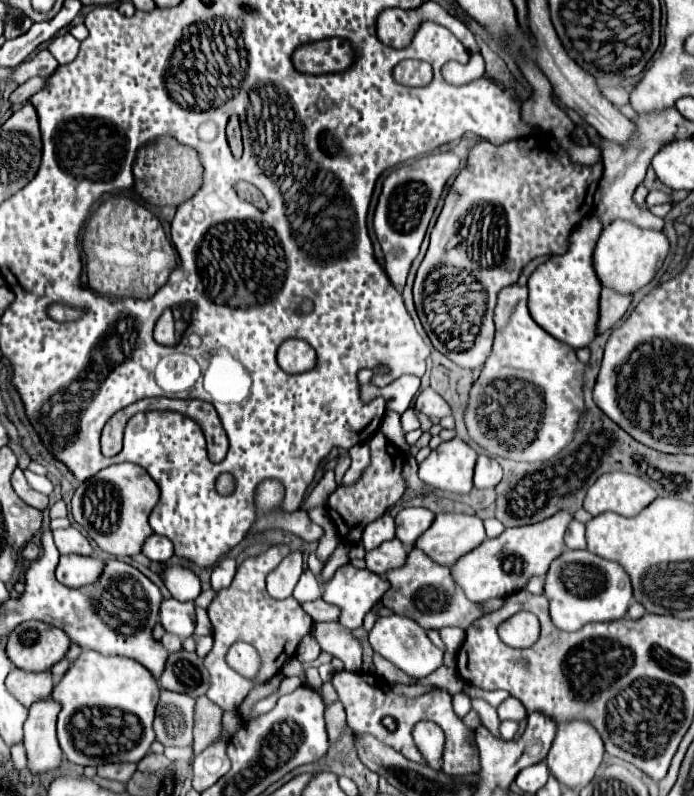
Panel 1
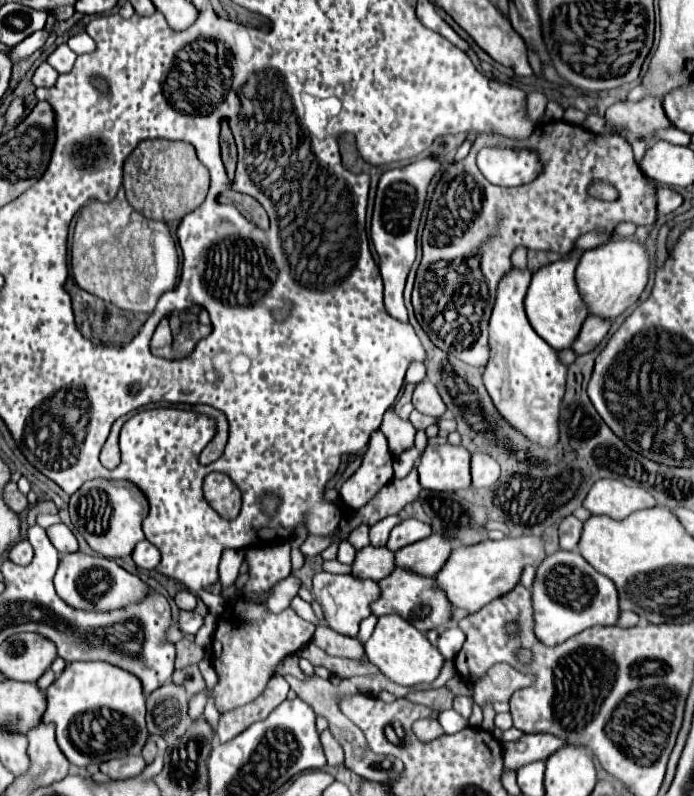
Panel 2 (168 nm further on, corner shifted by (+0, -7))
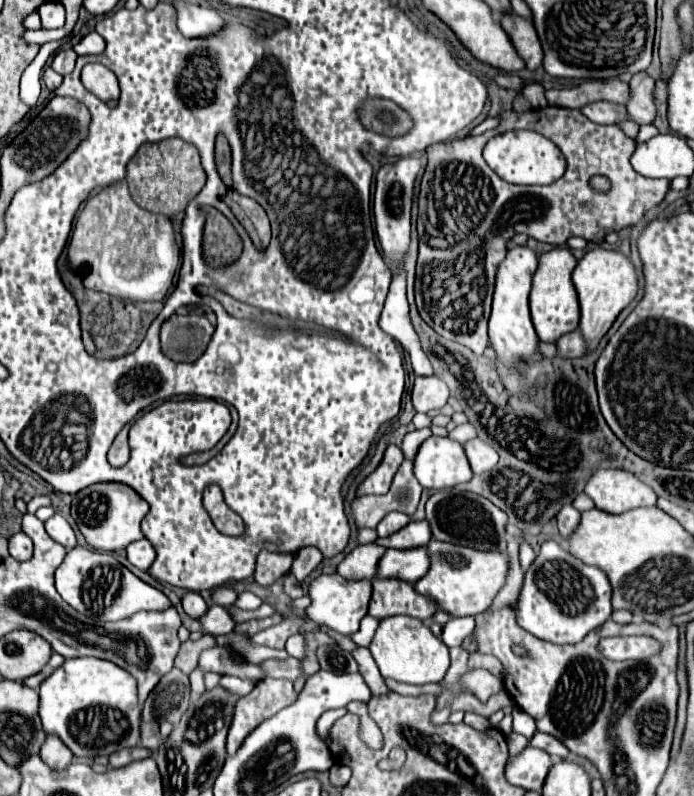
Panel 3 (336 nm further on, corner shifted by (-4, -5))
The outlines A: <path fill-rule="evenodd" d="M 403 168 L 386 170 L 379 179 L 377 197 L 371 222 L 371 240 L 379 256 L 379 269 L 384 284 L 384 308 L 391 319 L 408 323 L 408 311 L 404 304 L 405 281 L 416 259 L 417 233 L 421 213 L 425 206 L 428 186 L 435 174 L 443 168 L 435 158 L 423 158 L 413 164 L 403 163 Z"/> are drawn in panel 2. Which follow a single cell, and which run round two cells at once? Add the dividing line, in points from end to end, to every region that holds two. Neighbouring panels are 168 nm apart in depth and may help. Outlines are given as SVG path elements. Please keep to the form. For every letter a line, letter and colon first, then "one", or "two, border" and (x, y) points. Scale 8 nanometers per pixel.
A: one

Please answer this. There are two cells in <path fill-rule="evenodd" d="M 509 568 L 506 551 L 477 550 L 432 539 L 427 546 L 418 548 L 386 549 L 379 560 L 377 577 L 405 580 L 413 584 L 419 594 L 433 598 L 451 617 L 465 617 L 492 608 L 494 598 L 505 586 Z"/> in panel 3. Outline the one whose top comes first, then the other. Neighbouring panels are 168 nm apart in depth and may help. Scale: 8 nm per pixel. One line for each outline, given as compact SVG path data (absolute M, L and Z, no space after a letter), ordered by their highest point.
M434 539L428 542L427 549L431 567L414 584L419 594L433 598L436 605L451 617L475 616L492 608L492 602L505 586L509 573L506 551L477 550Z
M427 546L408 550L386 549L379 560L378 578L399 578L415 584L430 570L430 556Z

